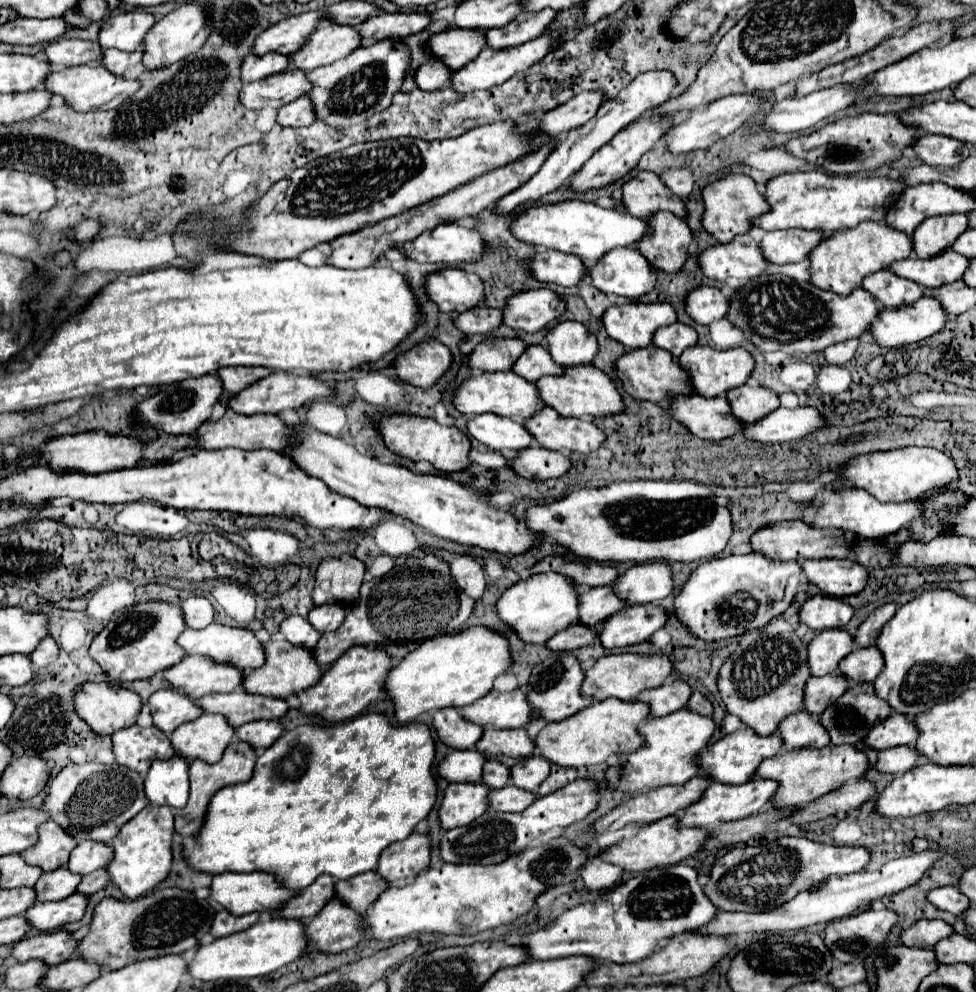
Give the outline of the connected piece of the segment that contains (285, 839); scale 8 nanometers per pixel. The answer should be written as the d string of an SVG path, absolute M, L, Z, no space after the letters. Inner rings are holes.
M367 712L361 714L349 722L337 722L337 724L303 724L297 726L295 730L285 732L285 736L277 738L275 744L271 744L269 748L263 750L263 754L259 754L257 758L257 766L255 766L255 774L249 782L243 784L235 784L235 786L225 786L221 788L213 800L209 802L209 810L207 810L207 818L205 818L205 828L201 828L199 836L197 836L197 848L195 850L185 850L185 858L187 862L195 868L195 870L203 870L203 872L225 872L225 870L237 870L237 872L251 872L251 870L265 870L265 872L275 872L279 880L283 880L287 884L287 888L293 890L303 890L309 884L315 882L317 876L321 874L331 874L337 880L347 880L353 878L355 874L363 874L367 870L373 870L377 866L379 854L393 842L405 840L413 828L427 818L427 814L431 812L435 800L437 800L437 782L435 776L431 772L435 760L435 742L431 736L431 730L427 724L423 722L409 722L409 724L391 724L387 714L381 712Z

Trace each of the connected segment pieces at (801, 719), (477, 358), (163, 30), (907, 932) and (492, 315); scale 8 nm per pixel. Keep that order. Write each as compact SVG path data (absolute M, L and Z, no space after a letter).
M807 710L795 712L793 716L781 720L779 732L787 750L825 748L831 744L829 732L825 732L825 728L817 724L817 716L809 714Z
M485 338L469 354L469 368L479 372L511 370L511 364L525 346L527 344L519 338Z
M183 4L183 6L175 8L173 12L169 12L167 16L163 16L153 26L153 30L145 36L143 64L149 70L155 70L155 68L163 68L173 62L179 62L185 56L197 52L205 44L207 38L209 38L209 22L207 22L207 16L205 16L205 10L201 8L201 4Z
M919 920L917 924L905 928L901 932L901 942L909 948L927 948L935 946L941 938L947 938L953 934L953 928L943 920Z
M481 304L477 308L469 308L469 312L457 314L453 324L463 334L487 334L501 326L501 310Z

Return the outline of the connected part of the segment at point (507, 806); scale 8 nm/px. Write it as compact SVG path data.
M509 784L501 790L493 790L489 794L489 804L497 812L523 812L537 798L539 798L537 794L525 792L523 788Z

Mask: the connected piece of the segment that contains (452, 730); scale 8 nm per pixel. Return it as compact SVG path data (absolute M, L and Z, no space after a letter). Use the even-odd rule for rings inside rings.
M457 708L437 710L433 716L433 724L437 728L439 738L447 746L457 748L457 750L473 748L483 732L483 728L479 724L471 724L469 720L465 720Z

